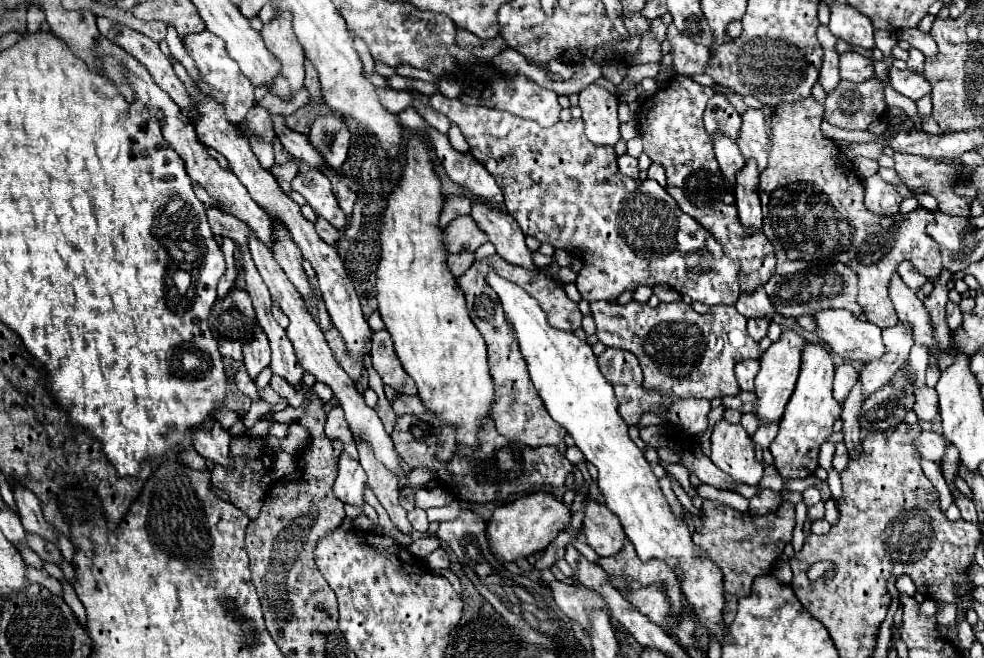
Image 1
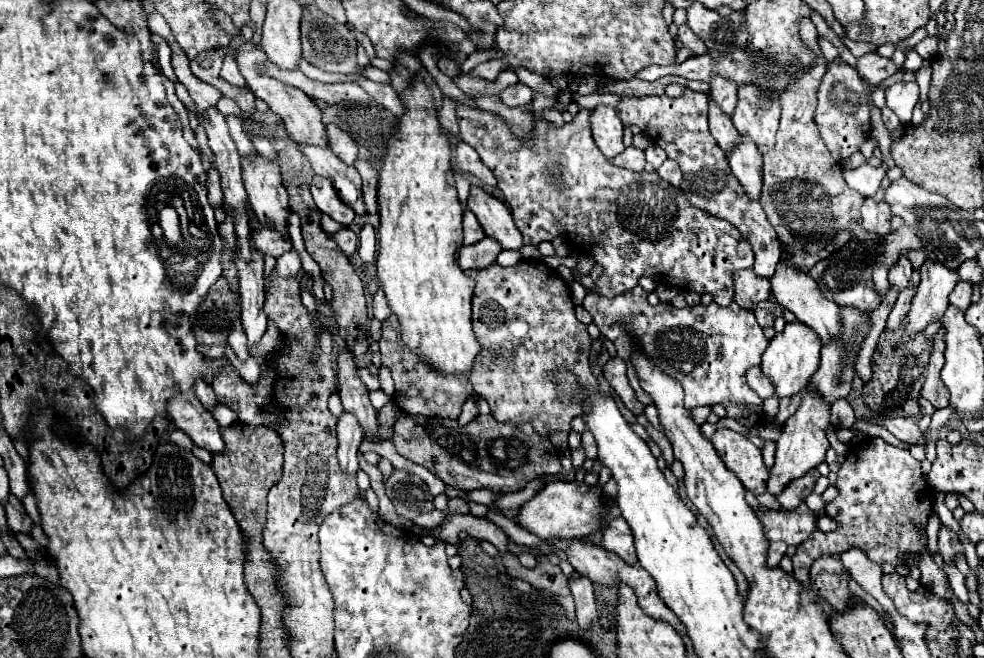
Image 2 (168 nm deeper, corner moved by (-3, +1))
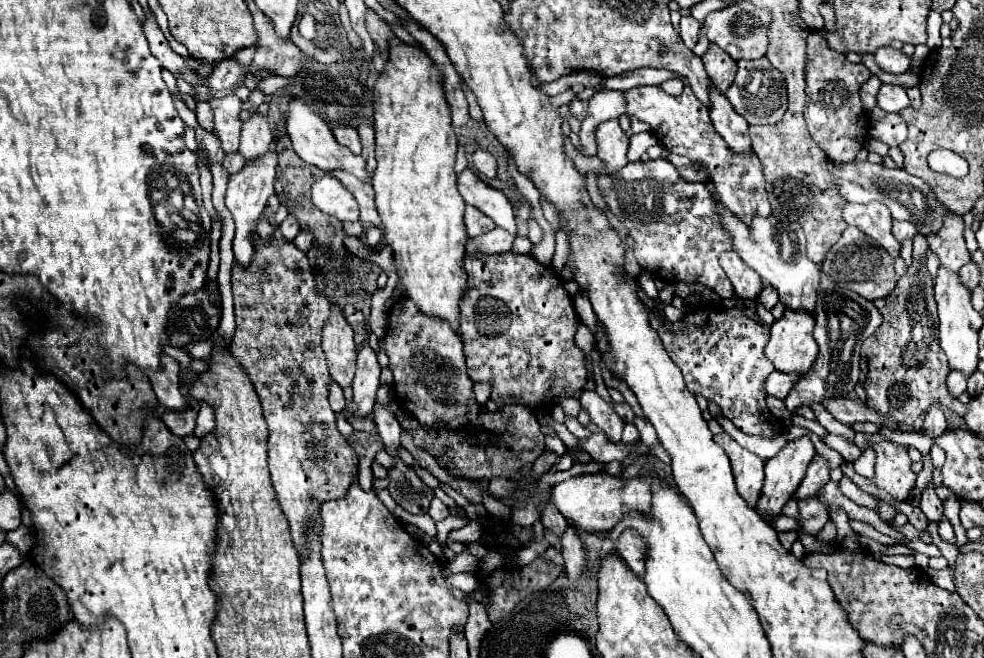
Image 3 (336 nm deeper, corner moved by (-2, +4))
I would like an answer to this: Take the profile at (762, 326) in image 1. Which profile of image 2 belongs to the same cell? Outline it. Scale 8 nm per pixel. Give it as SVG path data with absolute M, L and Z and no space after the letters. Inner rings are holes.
M774 300L760 302L756 306L756 310L754 310L754 316L756 316L756 320L758 320L758 324L762 328L772 328L776 316L780 316L780 314L782 314L782 306L778 302L774 302Z

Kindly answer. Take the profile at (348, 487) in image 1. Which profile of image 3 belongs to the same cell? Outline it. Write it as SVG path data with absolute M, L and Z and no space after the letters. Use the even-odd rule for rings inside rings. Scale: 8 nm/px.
M361 345L357 351L357 369L353 379L353 413L365 417L373 411L375 395L379 389L381 365L375 351L369 345Z

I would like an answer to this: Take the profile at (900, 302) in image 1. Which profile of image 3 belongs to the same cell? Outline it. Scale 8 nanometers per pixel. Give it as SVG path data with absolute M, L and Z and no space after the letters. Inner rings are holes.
M871 201L867 205L857 205L857 203L847 203L843 209L843 219L847 225L859 227L865 235L873 237L879 245L883 245L893 259L899 255L899 241L895 241L891 233L891 213L889 209L879 203Z

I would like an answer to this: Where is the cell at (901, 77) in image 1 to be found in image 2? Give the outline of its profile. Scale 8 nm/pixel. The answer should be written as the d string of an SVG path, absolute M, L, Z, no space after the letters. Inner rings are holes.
M896 82L886 90L886 106L896 112L902 124L908 124L912 118L912 110L918 102L920 88L916 82Z

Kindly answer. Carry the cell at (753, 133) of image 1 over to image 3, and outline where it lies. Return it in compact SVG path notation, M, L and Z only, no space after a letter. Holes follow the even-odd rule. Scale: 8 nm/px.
M767 57L755 61L739 61L737 75L733 85L727 89L727 99L731 101L733 109L745 117L749 125L773 125L777 123L783 113L787 111L787 87L783 75L773 69Z

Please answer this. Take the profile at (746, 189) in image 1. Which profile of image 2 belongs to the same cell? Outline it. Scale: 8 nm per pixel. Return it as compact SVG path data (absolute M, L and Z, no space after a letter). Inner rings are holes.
M740 136L738 146L728 156L730 168L734 176L740 180L744 192L752 200L760 200L762 190L762 154L758 146L750 140Z

